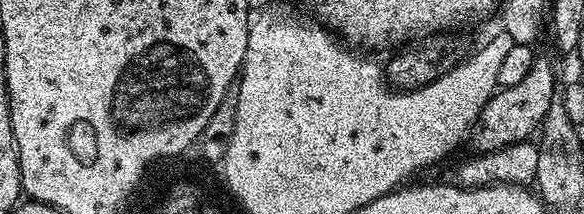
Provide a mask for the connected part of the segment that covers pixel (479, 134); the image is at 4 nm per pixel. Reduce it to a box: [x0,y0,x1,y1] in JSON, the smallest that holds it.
[468,56,554,153]

